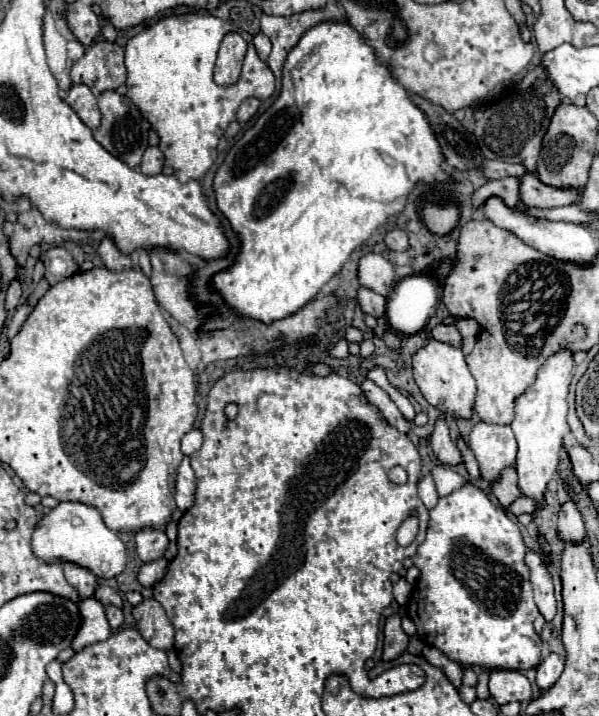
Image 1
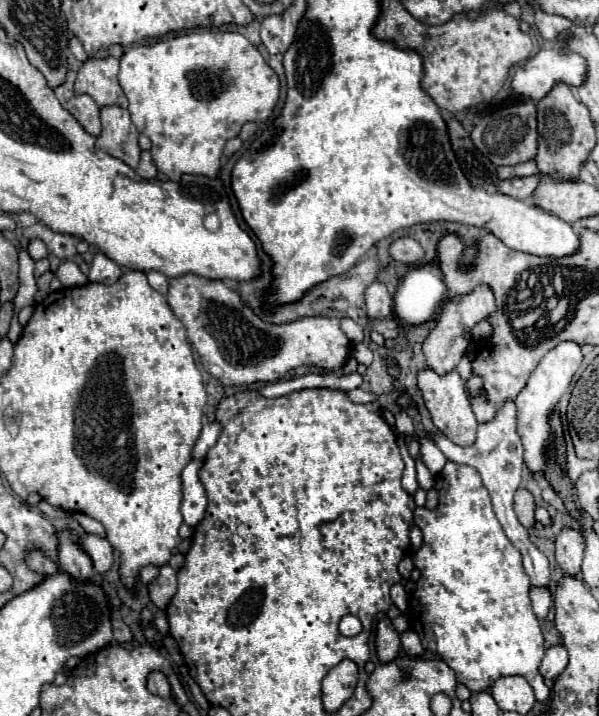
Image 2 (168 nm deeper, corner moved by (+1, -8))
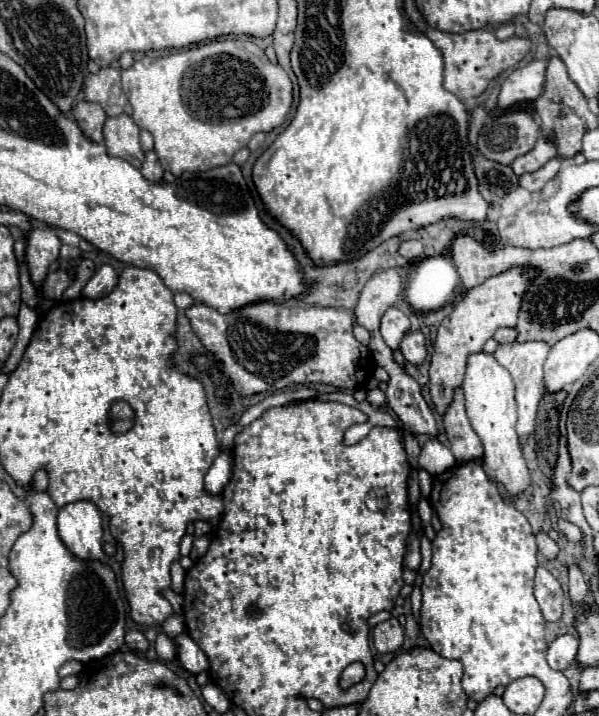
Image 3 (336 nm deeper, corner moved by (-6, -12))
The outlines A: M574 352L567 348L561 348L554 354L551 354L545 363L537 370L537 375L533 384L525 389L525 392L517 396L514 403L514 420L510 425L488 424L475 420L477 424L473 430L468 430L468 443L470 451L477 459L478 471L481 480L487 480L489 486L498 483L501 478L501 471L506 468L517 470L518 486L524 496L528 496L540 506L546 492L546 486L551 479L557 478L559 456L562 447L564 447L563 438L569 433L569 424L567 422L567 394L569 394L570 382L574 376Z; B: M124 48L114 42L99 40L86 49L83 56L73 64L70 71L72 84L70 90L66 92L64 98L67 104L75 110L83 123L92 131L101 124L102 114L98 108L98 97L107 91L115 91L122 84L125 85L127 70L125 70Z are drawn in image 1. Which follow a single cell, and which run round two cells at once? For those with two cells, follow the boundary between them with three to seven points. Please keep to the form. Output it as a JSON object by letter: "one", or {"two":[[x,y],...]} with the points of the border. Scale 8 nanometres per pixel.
{"A":{"two":[[510,424],[517,443],[515,466]]},"B":{"two":[[74,84],[84,83],[97,97]]}}

